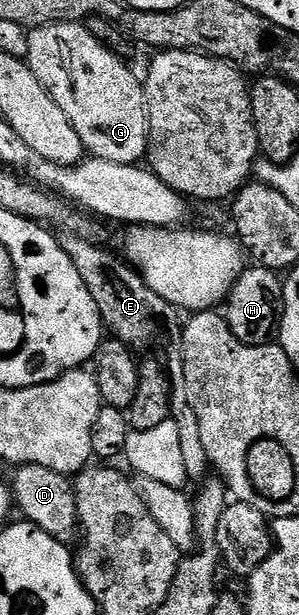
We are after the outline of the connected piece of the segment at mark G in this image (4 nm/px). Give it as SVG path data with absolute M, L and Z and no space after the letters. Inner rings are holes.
M82 23L50 24L30 29L28 36L28 54L26 62L31 73L45 86L45 90L65 110L65 118L73 122L73 130L81 138L84 149L96 160L108 160L118 164L139 164L147 154L147 107L140 77L135 77L126 68L120 57L114 56Z

